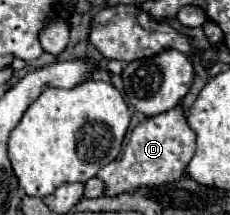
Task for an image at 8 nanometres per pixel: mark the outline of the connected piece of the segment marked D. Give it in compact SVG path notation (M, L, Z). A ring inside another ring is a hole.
M173 108L165 114L157 114L135 126L131 138L123 150L123 156L107 164L97 172L105 182L105 194L115 196L115 192L131 192L139 186L155 186L183 178L183 168L195 154L195 134L187 128L181 108Z

